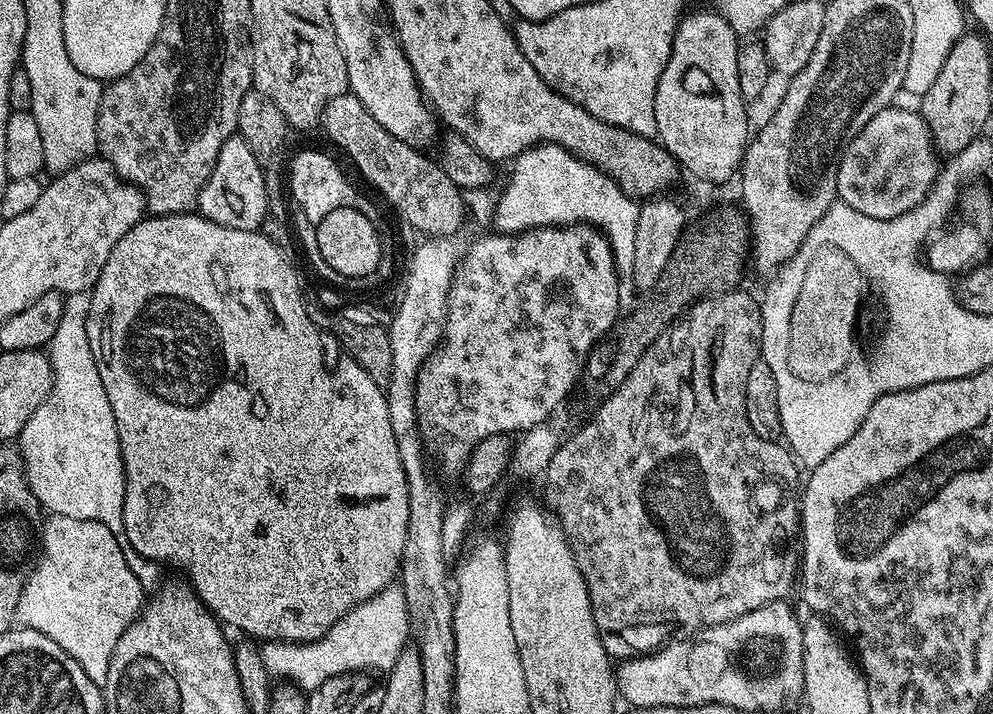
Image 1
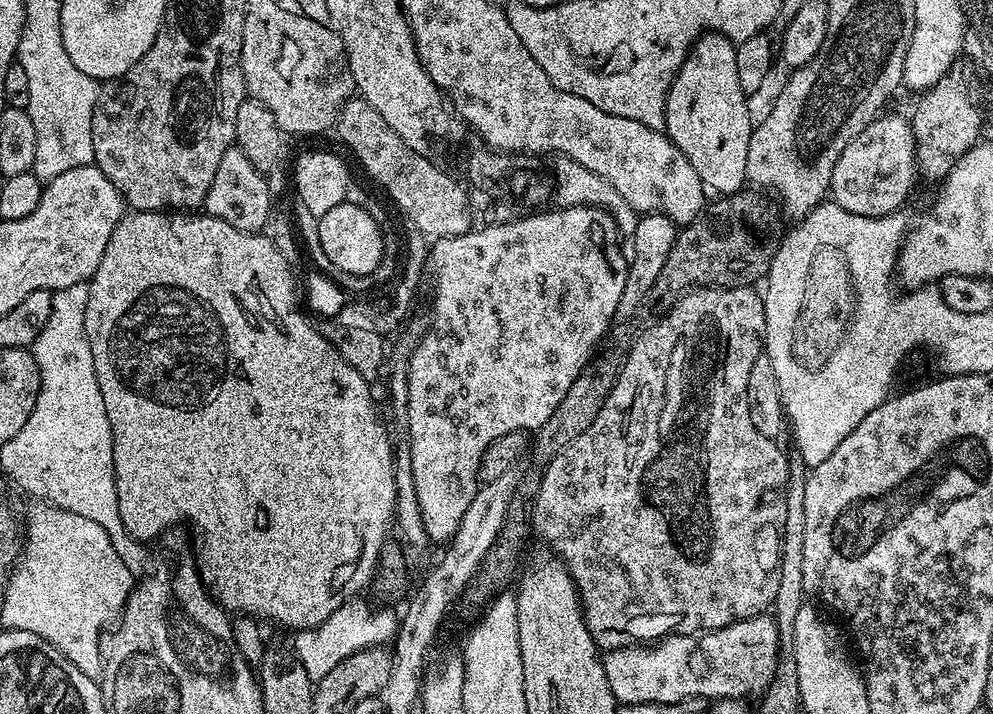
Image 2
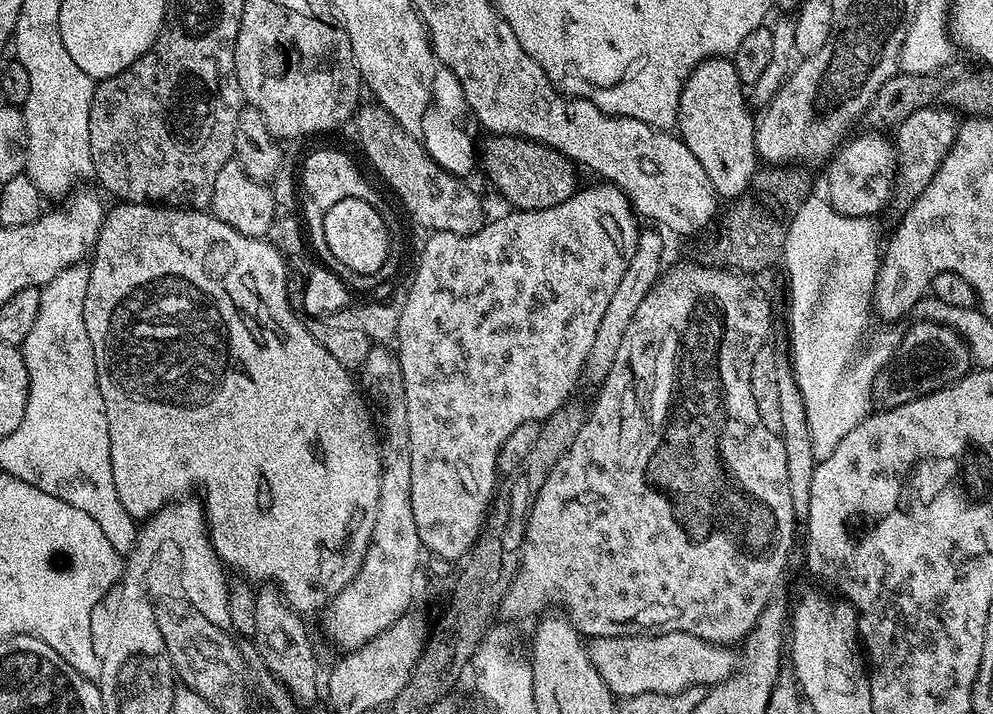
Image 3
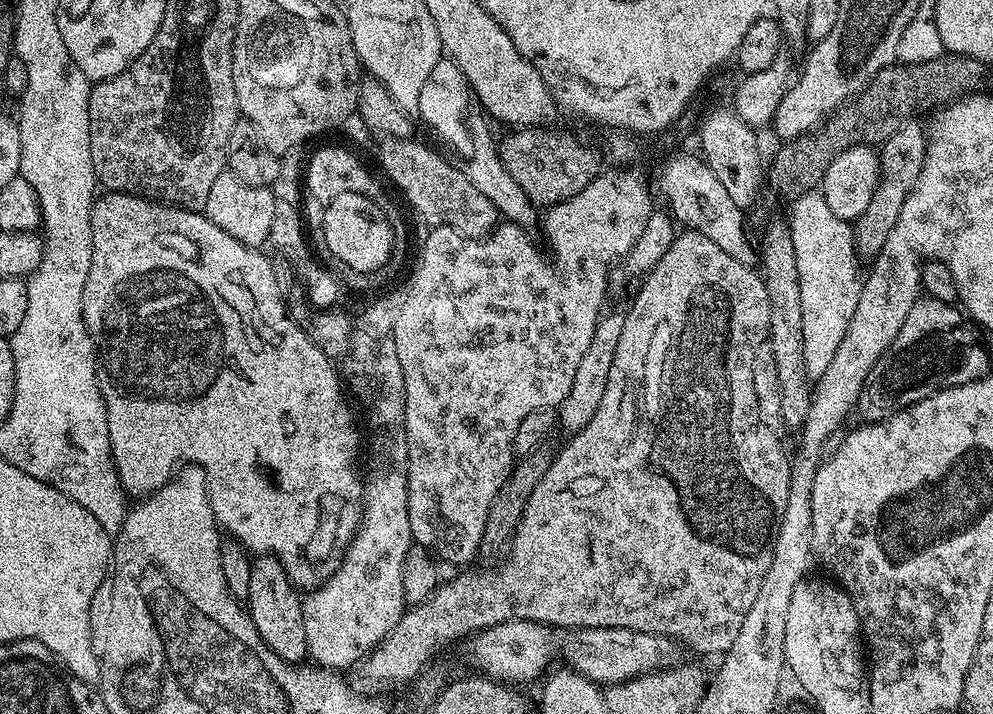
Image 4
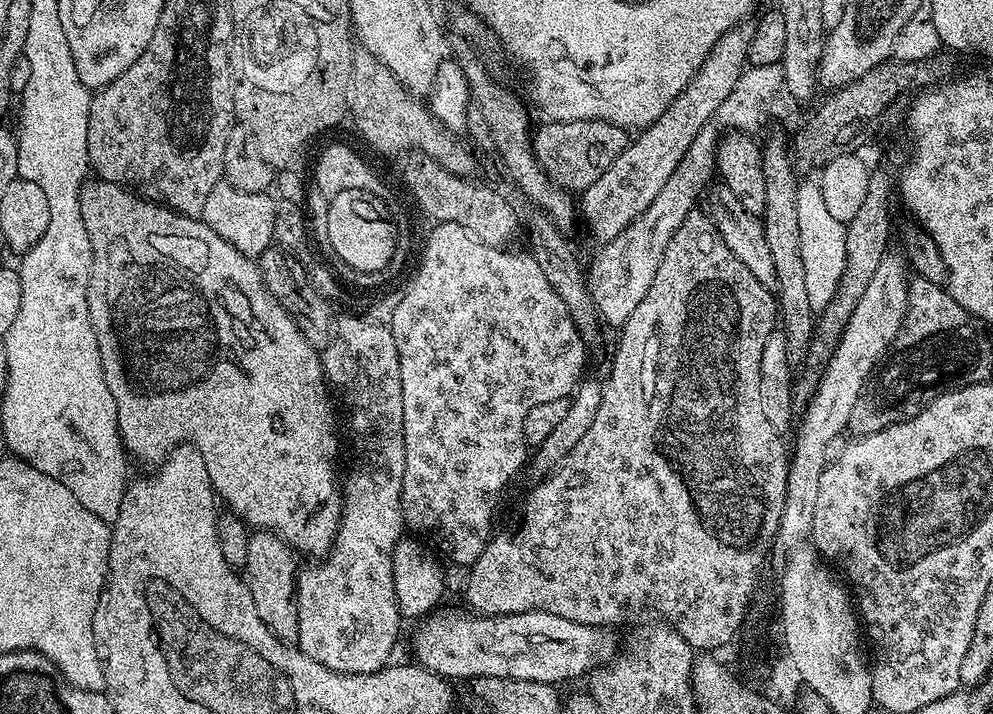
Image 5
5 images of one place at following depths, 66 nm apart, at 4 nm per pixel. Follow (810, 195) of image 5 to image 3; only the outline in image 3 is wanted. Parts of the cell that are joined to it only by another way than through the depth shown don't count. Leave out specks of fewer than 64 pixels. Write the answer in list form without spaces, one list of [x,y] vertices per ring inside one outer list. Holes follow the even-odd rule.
[[[813,194],[804,200],[802,206],[798,206],[798,210],[792,215],[792,219],[787,221],[786,228],[788,228],[788,233],[785,234],[784,240],[782,236],[782,248],[784,244],[782,264],[784,260],[784,272],[788,275],[788,318],[786,318],[786,328],[796,328],[796,340],[790,345],[790,363],[792,373],[794,373],[798,382],[798,390],[802,394],[804,405],[806,406],[806,422],[808,423],[810,442],[814,446],[814,458],[819,462],[830,458],[830,454],[834,454],[838,442],[842,442],[842,438],[846,438],[846,434],[850,434],[850,430],[854,430],[854,426],[858,426],[873,411],[876,380],[880,377],[880,371],[887,368],[888,361],[893,359],[894,349],[898,343],[898,336],[897,333],[880,332],[865,348],[860,348],[860,343],[863,342],[864,335],[868,332],[868,323],[874,320],[872,291],[874,290],[876,275],[880,269],[882,236],[880,240],[880,232],[876,229],[875,223],[877,221],[875,219],[867,216],[847,216],[846,214],[842,214],[832,207],[827,199],[820,197],[819,200],[818,196]]]

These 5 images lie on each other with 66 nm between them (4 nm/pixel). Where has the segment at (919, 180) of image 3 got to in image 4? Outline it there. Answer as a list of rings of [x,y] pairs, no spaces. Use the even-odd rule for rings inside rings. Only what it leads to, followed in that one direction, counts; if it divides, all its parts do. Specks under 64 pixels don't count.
[[[913,118],[898,126],[898,130],[894,130],[894,134],[879,145],[880,181],[874,190],[874,198],[870,198],[870,206],[866,206],[866,210],[862,210],[854,222],[856,255],[861,258],[874,258],[880,253],[890,230],[894,230],[894,222],[898,222],[898,214],[902,214],[902,202],[906,202],[914,182],[918,182],[918,174],[922,174],[928,137],[925,125],[923,128],[918,121]]]

